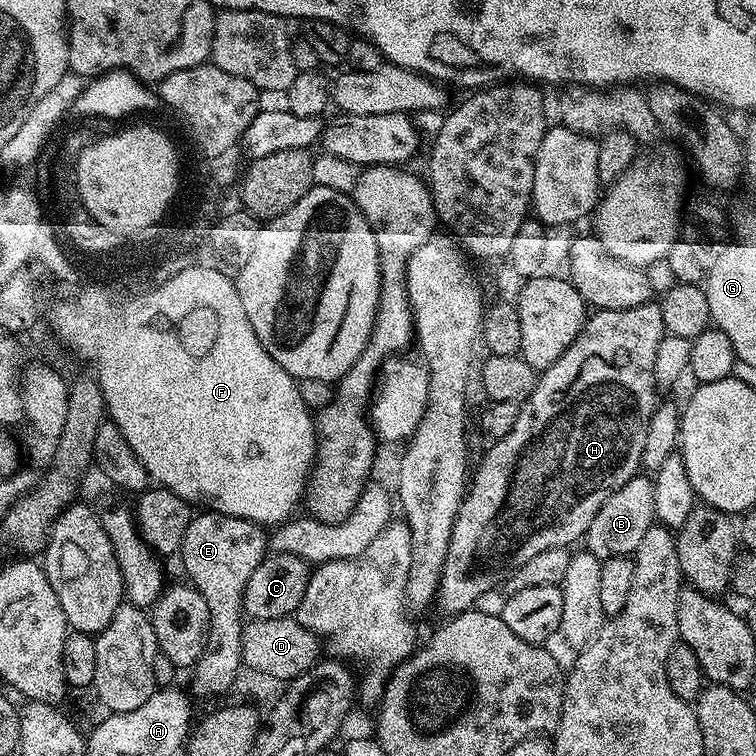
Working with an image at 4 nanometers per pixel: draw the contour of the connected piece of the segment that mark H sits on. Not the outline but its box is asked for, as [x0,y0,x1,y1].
[435,302,666,617]

